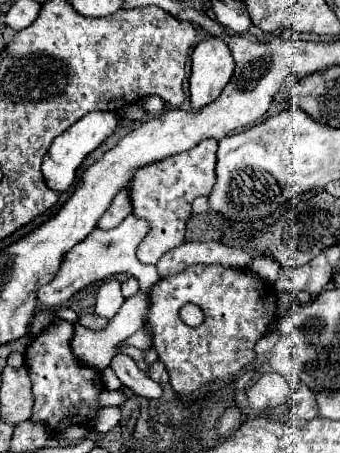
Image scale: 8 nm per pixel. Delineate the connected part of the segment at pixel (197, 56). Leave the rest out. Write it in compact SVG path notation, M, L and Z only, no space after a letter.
M210 37L196 45L192 51L192 75L190 75L190 101L192 109L200 109L218 99L226 83L234 73L234 59L228 45Z

